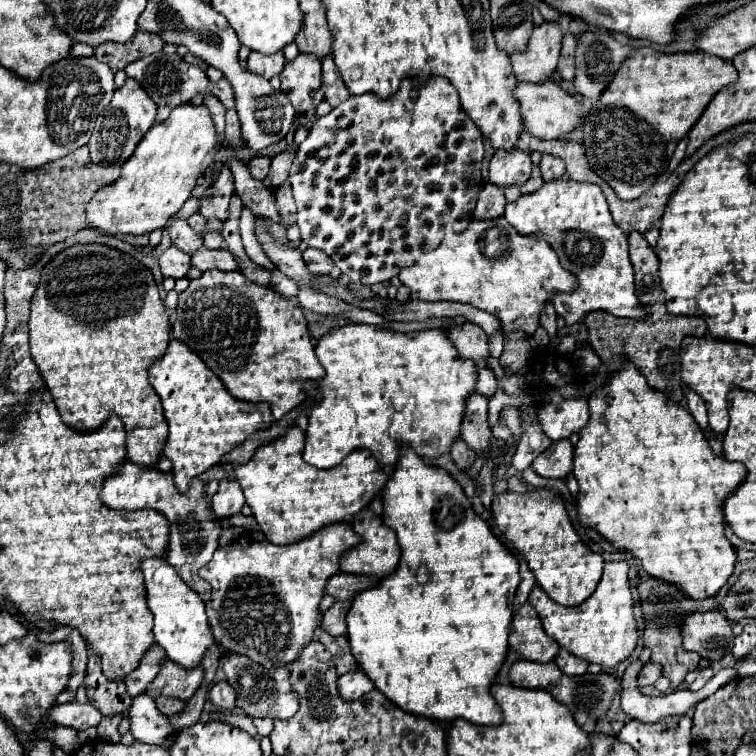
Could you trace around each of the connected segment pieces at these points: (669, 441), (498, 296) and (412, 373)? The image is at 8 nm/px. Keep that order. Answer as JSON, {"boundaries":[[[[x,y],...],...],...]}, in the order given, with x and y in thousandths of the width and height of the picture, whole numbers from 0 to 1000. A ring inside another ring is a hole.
{"boundaries":[[[[825,478],[823,488],[817,488],[815,493],[807,493],[804,501],[788,512],[778,528],[780,533],[780,557],[775,565],[767,567],[767,581],[765,581],[765,589],[759,594],[759,631],[765,636],[765,655],[762,655],[762,663],[765,663],[765,687],[767,687],[767,694],[772,697],[780,697],[786,702],[791,702],[794,708],[799,708],[812,724],[817,726],[831,726],[836,729],[839,737],[847,739],[849,745],[849,753],[862,761],[862,763],[870,763],[876,769],[884,769],[884,771],[894,771],[899,774],[899,779],[915,790],[915,792],[931,792],[931,790],[942,790],[952,782],[952,776],[960,774],[963,763],[968,761],[968,753],[971,753],[971,745],[974,745],[974,731],[971,731],[971,724],[966,721],[966,716],[958,710],[958,684],[955,684],[955,665],[958,660],[981,639],[984,628],[987,628],[987,618],[981,612],[968,612],[963,607],[958,607],[955,602],[947,602],[929,567],[921,562],[918,552],[902,538],[902,536],[894,536],[889,528],[884,528],[881,520],[876,517],[868,517],[857,509],[857,504],[852,504],[852,496],[844,493],[844,488],[833,480],[833,478]]],[[[624,290],[614,308],[595,308],[577,329],[558,335],[550,351],[532,356],[526,369],[542,382],[542,396],[561,396],[561,398],[608,398],[622,401],[632,409],[653,414],[664,425],[667,438],[690,435],[696,443],[704,443],[712,435],[712,417],[717,403],[728,398],[733,385],[754,388],[762,380],[762,366],[751,361],[741,345],[735,332],[714,313],[693,313],[680,303],[669,300],[669,290]]],[[[463,429],[452,430],[452,433],[439,433],[434,435],[431,443],[423,446],[421,456],[418,456],[418,470],[426,480],[426,485],[431,488],[431,496],[429,501],[423,504],[397,504],[402,517],[405,517],[405,525],[413,528],[413,538],[410,538],[410,546],[407,546],[407,567],[405,567],[405,586],[402,586],[402,610],[421,618],[421,620],[437,620],[442,615],[447,615],[463,597],[468,594],[487,594],[497,610],[503,615],[521,615],[524,612],[524,604],[526,604],[526,594],[532,589],[540,589],[545,591],[556,604],[579,604],[585,599],[590,599],[598,589],[598,583],[608,575],[608,560],[611,560],[611,546],[614,546],[614,530],[622,520],[627,520],[627,504],[630,504],[630,483],[627,478],[614,478],[606,472],[601,456],[590,448],[587,438],[585,435],[569,435],[556,439],[529,440],[519,438],[519,435],[508,435],[505,433],[497,433],[497,430],[485,429]],[[579,583],[579,591],[571,594],[571,586]]]]}

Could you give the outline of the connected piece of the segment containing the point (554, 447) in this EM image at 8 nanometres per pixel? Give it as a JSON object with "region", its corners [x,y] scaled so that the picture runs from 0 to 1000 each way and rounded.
{"region":[[[751,581],[730,586],[720,599],[714,599],[714,604],[709,604],[704,620],[714,631],[746,634],[757,626],[757,586]]]}

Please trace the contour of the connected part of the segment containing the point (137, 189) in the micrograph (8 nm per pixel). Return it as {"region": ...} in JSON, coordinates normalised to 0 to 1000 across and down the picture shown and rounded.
{"region":[[[238,139],[228,144],[225,155],[206,163],[180,194],[180,202],[161,218],[161,231],[130,250],[114,274],[116,298],[135,308],[198,308],[214,303],[230,282],[238,279],[243,266],[251,261],[265,231],[280,218],[291,200],[288,176],[278,144],[267,139]]]}

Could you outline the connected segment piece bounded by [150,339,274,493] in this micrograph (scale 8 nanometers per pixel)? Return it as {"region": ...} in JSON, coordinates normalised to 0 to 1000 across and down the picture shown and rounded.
{"region":[[[225,448],[220,467],[198,485],[198,507],[214,528],[222,560],[222,581],[217,602],[228,610],[230,636],[237,652],[249,649],[254,631],[291,612],[294,602],[320,586],[339,567],[357,565],[357,536],[317,530],[302,520],[296,507],[249,462],[249,456]]]}

